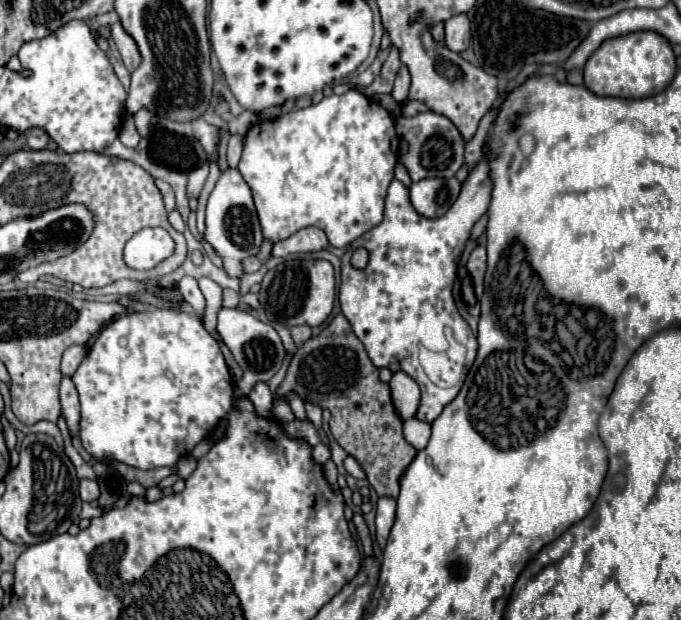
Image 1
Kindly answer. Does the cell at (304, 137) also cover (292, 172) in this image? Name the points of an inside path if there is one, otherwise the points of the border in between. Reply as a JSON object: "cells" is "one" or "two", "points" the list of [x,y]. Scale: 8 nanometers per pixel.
{"cells":"one","points":[[295,155]]}

